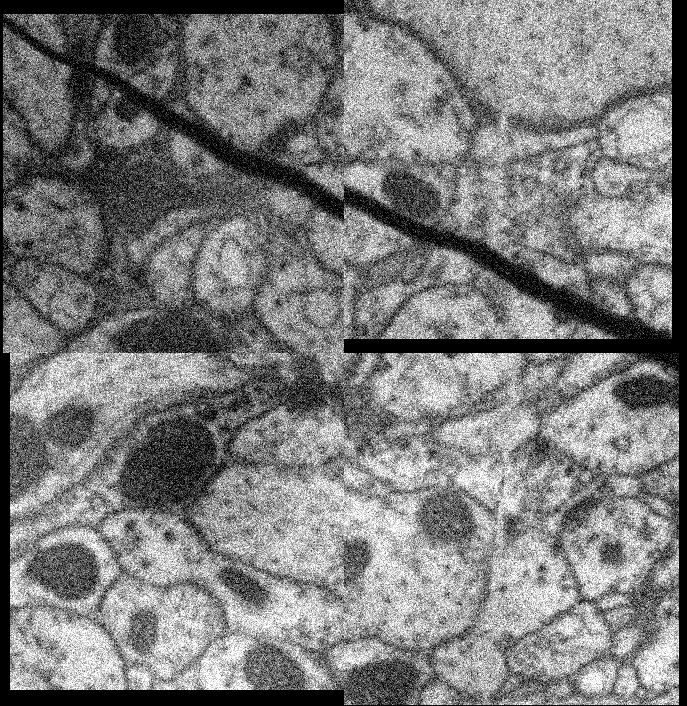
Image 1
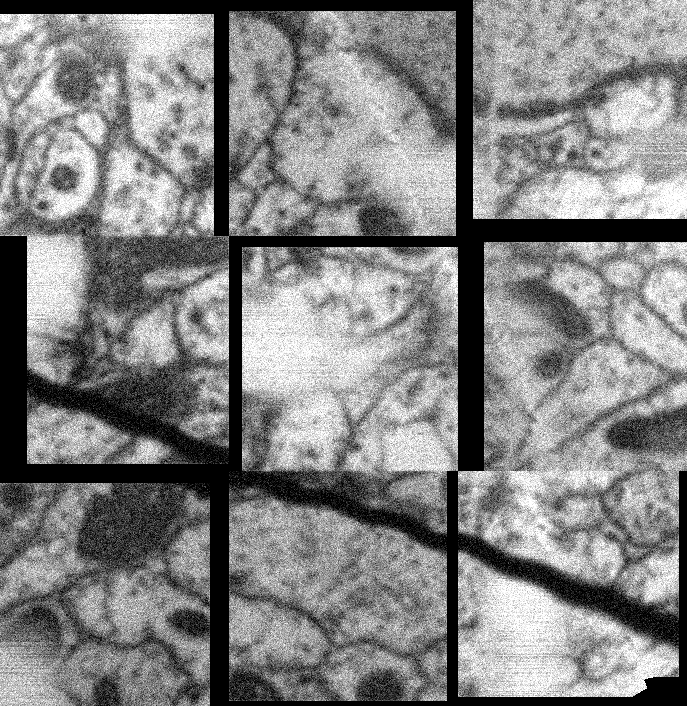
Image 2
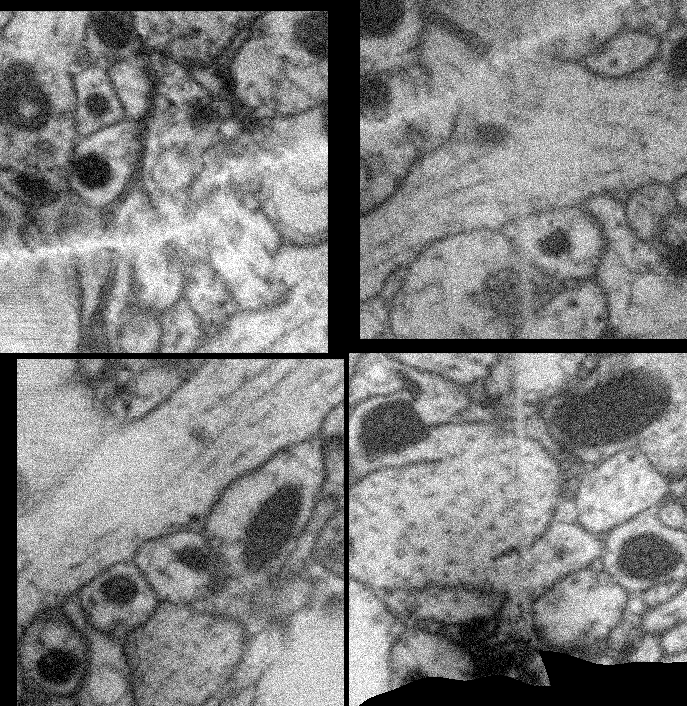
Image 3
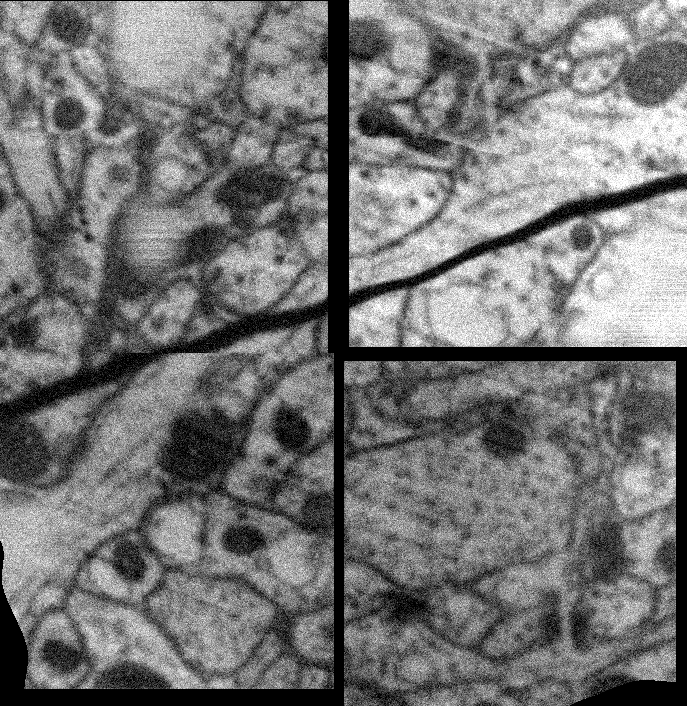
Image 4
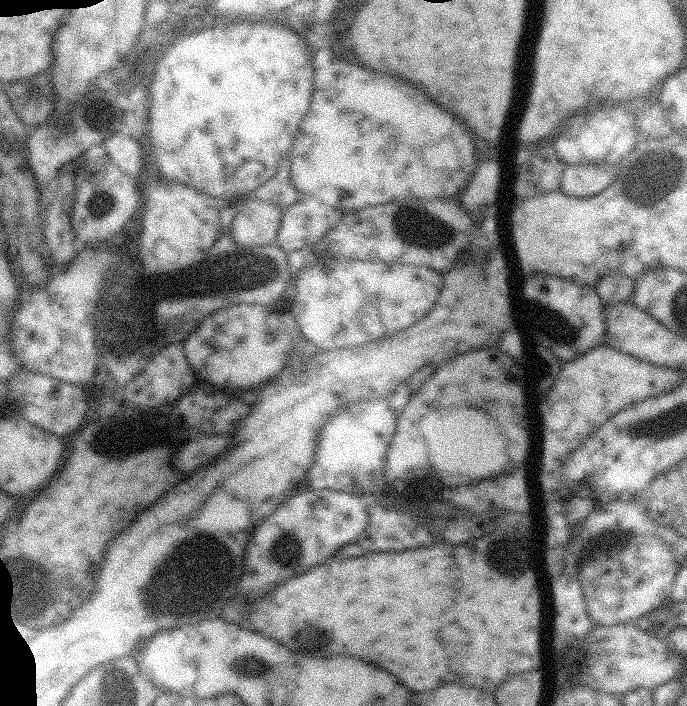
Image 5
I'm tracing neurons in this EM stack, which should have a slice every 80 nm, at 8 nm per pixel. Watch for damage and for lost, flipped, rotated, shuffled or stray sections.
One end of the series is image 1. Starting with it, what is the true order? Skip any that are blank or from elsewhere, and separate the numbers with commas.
1, 2, 5, 4, 3

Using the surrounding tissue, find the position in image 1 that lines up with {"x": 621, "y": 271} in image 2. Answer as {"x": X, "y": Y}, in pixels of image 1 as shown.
{"x": 610, "y": 274}

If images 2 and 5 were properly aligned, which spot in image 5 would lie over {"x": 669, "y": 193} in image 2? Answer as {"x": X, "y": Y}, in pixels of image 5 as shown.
{"x": 662, "y": 215}

